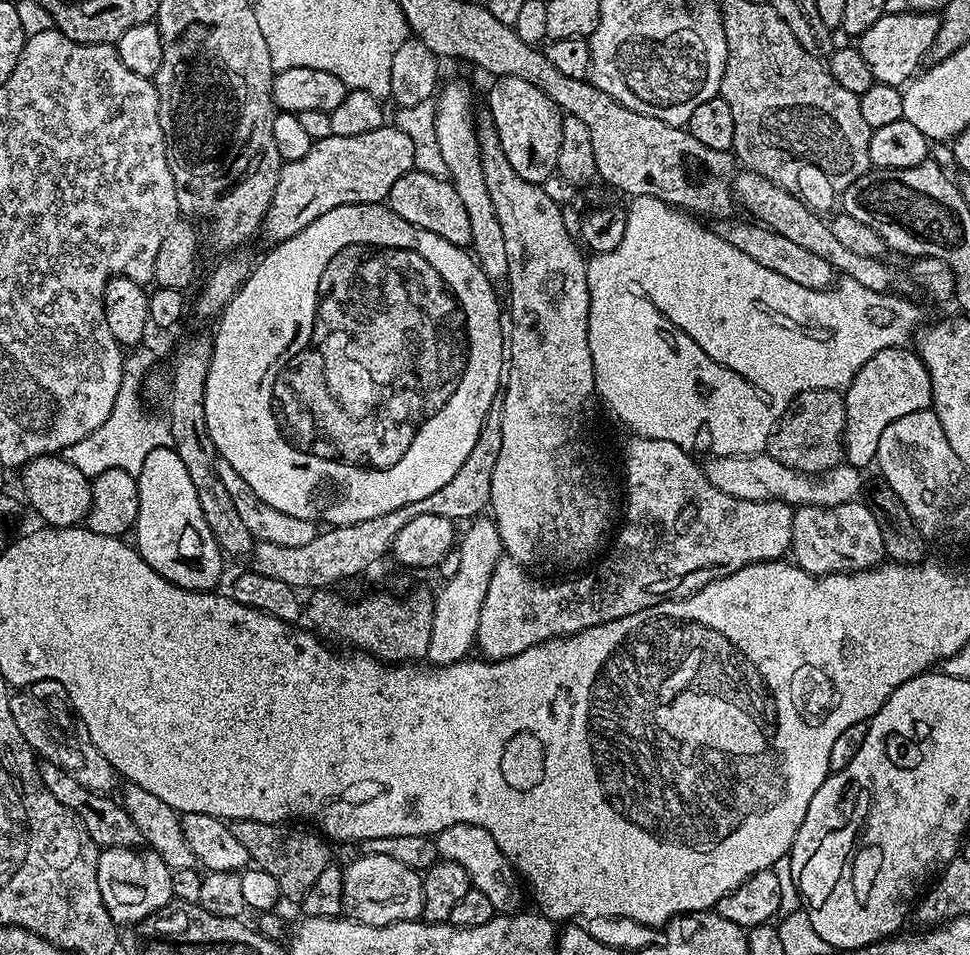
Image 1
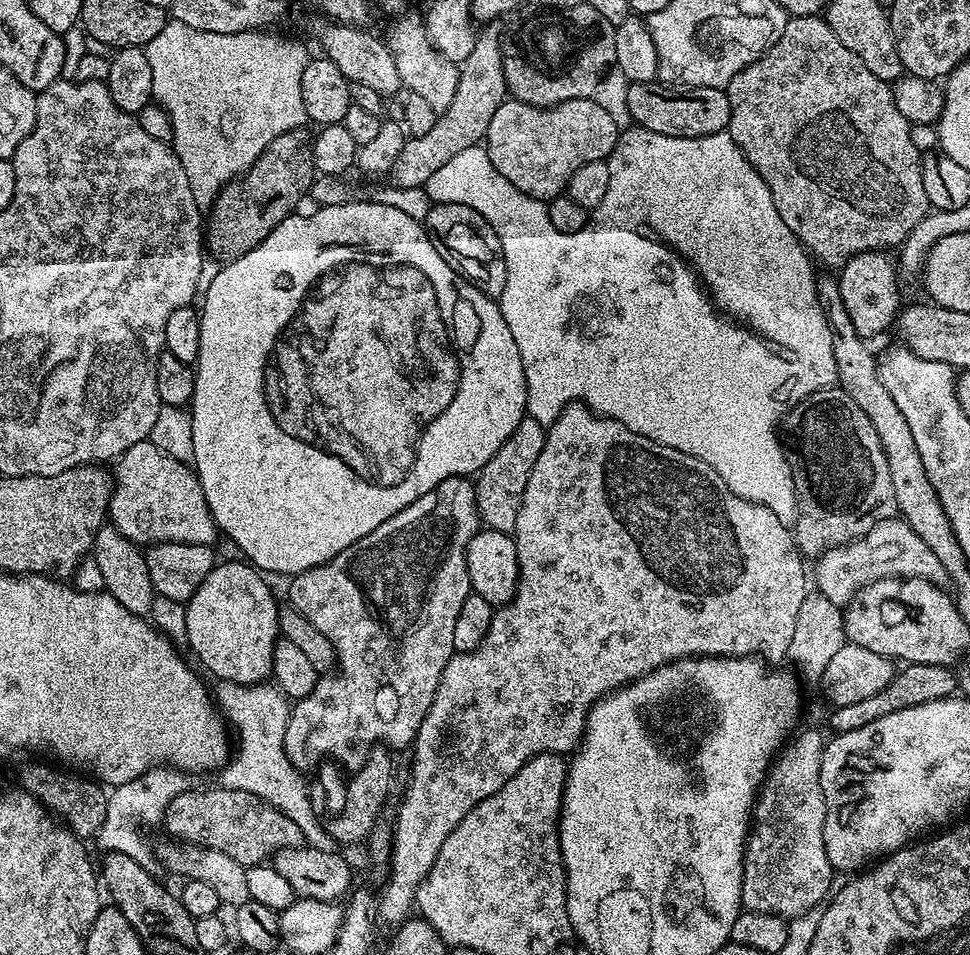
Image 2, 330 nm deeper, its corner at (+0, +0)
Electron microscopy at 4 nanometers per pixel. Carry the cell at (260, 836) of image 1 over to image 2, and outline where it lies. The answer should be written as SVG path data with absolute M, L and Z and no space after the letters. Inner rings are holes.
M223 786L196 788L178 794L167 806L162 828L169 832L173 841L185 846L196 844L200 848L222 850L230 854L234 862L251 866L271 861L277 852L287 848L305 847L302 830L290 822L282 810L270 806L246 790L230 790Z

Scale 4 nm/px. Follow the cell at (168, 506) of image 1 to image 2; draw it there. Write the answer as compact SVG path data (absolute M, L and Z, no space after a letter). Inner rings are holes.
M247 562L240 564L217 563L206 574L198 590L186 601L187 647L213 672L216 680L229 680L239 684L259 684L272 674L272 651L280 636L280 608L272 597L272 588L265 577Z

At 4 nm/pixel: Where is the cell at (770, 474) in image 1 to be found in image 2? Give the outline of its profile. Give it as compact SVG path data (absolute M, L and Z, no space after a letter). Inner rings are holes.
M902 518L878 522L878 526L874 526L874 530L866 533L861 540L851 540L849 544L831 548L815 564L815 587L830 602L839 606L849 604L852 597L870 582L891 576L922 578L941 586L949 583L946 570L935 557L934 550L930 550L930 546L926 546L926 542L922 542L922 538L918 538L918 534L914 534Z

